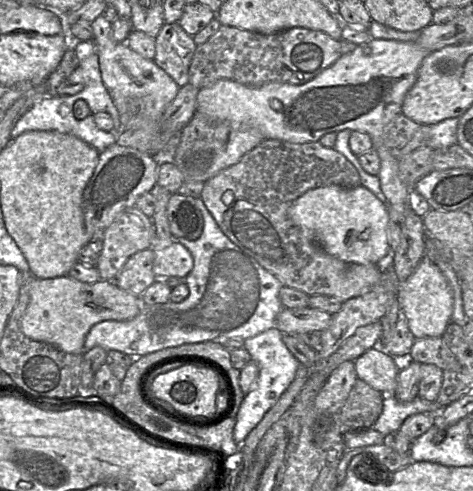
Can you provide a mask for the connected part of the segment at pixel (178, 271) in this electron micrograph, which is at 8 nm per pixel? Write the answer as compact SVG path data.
M174 240L169 246L154 250L153 271L157 278L186 278L193 269L190 252Z

